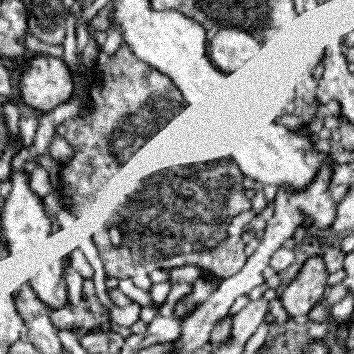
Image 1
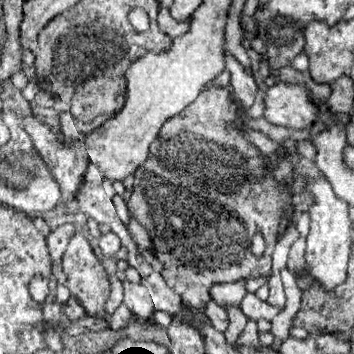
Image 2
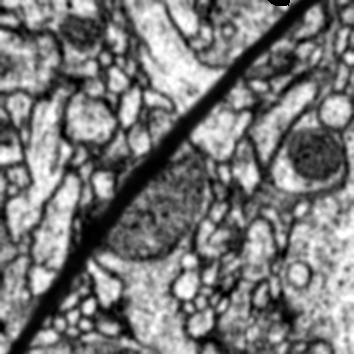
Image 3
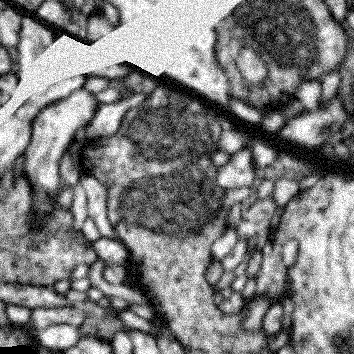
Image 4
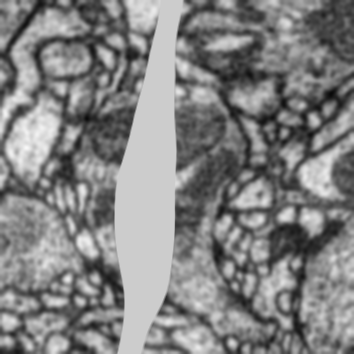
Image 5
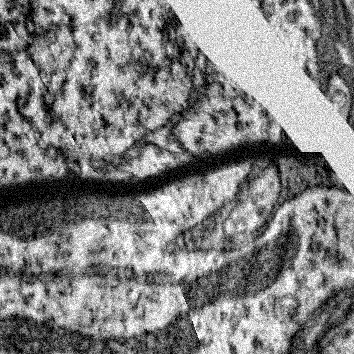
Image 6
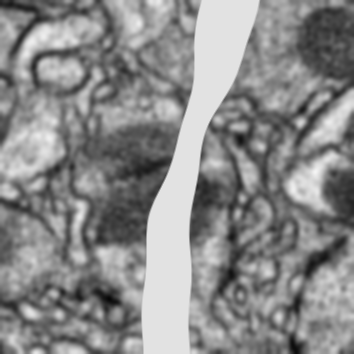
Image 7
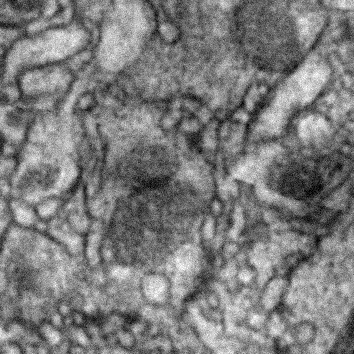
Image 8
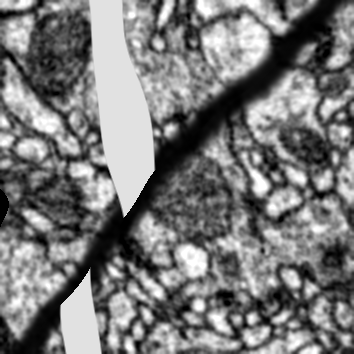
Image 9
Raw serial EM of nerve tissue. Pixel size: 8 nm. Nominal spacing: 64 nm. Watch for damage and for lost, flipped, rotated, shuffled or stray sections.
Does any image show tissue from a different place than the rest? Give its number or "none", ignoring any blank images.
6

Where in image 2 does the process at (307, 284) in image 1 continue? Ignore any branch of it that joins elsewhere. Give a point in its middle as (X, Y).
(86, 280)

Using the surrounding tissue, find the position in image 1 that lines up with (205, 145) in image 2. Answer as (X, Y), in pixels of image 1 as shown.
(140, 115)

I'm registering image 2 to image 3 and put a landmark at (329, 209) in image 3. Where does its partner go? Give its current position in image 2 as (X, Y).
(8, 220)

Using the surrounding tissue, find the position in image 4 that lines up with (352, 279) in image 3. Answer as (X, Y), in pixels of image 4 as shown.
(338, 252)

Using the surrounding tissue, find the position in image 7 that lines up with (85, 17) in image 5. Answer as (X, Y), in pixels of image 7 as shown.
(75, 32)

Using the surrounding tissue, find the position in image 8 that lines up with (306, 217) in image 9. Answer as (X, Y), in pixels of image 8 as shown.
(42, 244)

